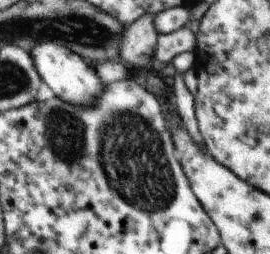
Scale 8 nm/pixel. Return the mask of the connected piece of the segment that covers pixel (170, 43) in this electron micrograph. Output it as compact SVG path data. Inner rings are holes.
M189 26L168 34L159 35L151 65L154 68L159 65L169 65L177 55L184 52L195 52L196 36Z

